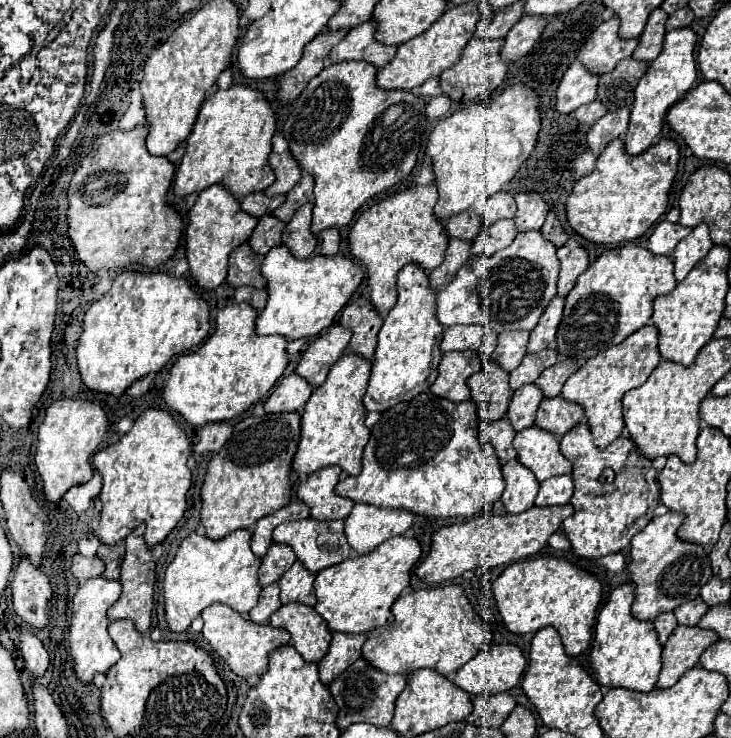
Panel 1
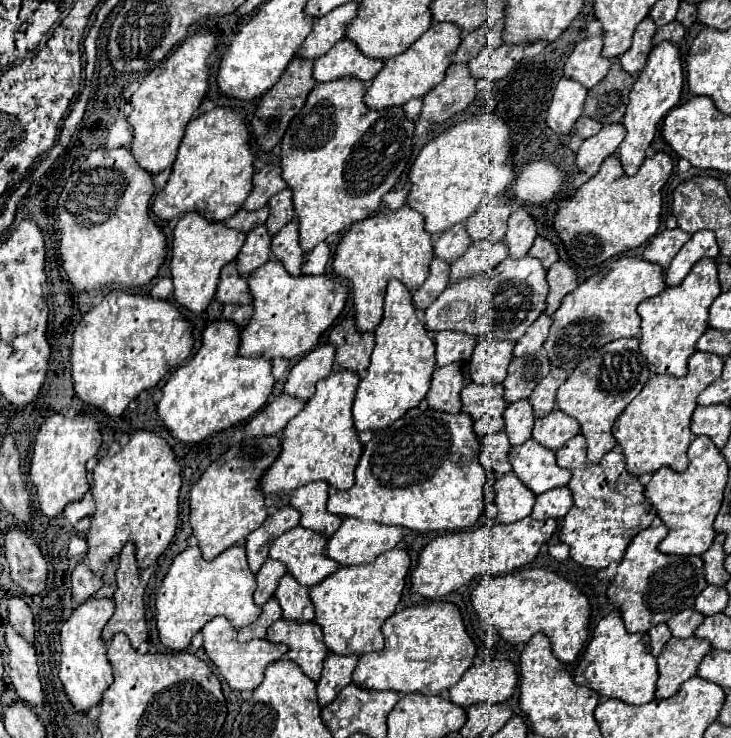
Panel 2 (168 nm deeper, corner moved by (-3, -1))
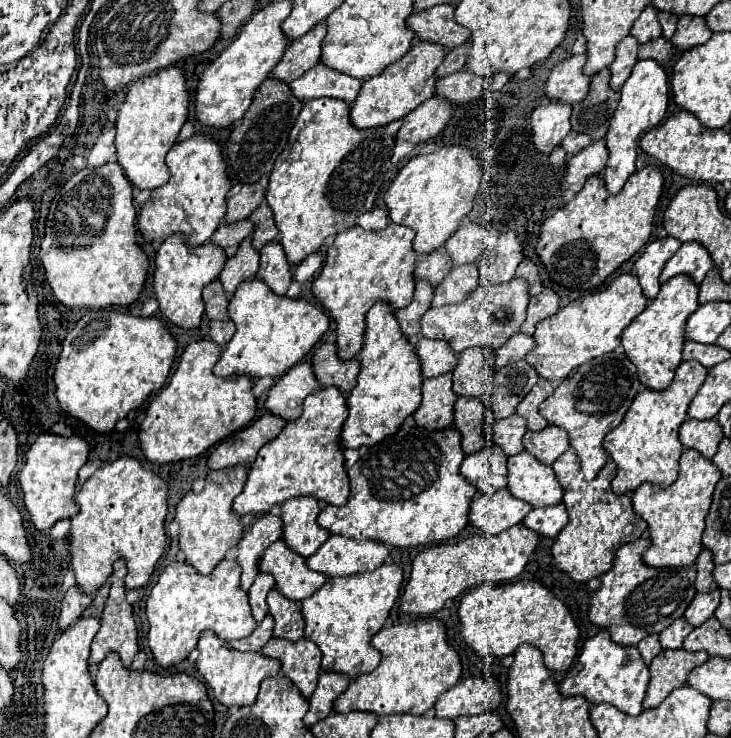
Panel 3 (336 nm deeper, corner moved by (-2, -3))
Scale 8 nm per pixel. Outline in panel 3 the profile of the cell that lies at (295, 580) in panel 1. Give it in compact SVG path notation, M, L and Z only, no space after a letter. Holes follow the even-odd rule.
M271 590L267 596L267 604L269 604L269 614L275 620L273 636L291 642L303 638L303 616L297 602L283 598L283 594L277 590Z

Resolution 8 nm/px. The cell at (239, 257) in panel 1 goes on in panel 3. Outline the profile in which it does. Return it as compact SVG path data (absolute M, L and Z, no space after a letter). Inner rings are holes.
M217 278L203 290L203 302L205 302L205 316L209 320L227 320L229 318L227 316L229 300Z

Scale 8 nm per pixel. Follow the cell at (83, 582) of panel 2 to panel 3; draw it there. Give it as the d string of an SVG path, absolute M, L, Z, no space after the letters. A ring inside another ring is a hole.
M71 586L61 602L61 614L59 614L59 632L65 632L67 626L71 626L83 610L93 602L93 596L83 594L77 586Z

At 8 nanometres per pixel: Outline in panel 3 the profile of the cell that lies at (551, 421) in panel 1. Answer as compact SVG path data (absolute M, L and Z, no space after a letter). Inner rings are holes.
M547 426L541 432L527 432L523 436L523 446L541 464L551 466L563 452L569 450L569 438L565 430L557 426Z

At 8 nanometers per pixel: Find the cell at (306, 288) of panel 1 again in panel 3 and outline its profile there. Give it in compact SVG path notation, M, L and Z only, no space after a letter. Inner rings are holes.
M251 278L237 288L229 300L227 314L235 324L235 334L213 368L213 374L221 378L235 374L245 374L251 380L265 376L279 378L293 368L329 328L329 318L321 306L307 300L275 296L267 284L257 282L257 278Z

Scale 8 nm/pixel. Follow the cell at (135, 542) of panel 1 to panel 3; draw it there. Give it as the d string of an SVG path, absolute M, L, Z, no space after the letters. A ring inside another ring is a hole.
M117 560L113 564L113 574L109 576L111 592L109 592L109 598L105 602L105 610L101 614L101 628L95 634L93 644L91 644L89 664L99 664L105 658L105 654L117 652L121 656L123 666L129 668L133 656L139 652L139 648L137 648L137 626L135 626L135 620L133 620L133 610L131 610L131 606L125 600L125 574L127 574L125 560Z

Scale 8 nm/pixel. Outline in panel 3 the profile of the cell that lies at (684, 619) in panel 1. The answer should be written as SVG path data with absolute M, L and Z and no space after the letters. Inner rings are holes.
M677 618L669 628L665 628L665 630L659 634L661 646L663 646L663 648L671 648L671 650L681 648L681 644L683 644L683 640L685 640L685 634L689 634L691 630L693 630L693 626L691 626L685 618Z

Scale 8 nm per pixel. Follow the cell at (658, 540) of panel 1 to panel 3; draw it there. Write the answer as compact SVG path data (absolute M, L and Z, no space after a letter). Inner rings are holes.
M647 536L623 544L615 552L613 568L599 578L601 586L589 600L589 622L609 630L619 646L637 646L645 636L659 634L683 616L695 596L695 568L653 568L643 564L641 554L649 544Z

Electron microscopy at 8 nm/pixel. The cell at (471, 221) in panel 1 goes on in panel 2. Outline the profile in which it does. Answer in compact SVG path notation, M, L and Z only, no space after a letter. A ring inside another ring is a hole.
M454 224L454 228L448 228L442 232L436 242L434 242L434 254L442 260L454 262L458 260L466 248L472 244L470 236L466 236L466 226L464 224Z

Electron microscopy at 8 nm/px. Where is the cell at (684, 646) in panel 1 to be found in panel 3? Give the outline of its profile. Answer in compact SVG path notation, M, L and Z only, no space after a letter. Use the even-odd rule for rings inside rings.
M661 650L659 656L653 658L649 664L651 680L647 686L647 694L643 700L643 708L655 708L659 706L667 694L675 688L685 686L689 672L703 664L709 658L709 654L703 652L687 652L687 650Z

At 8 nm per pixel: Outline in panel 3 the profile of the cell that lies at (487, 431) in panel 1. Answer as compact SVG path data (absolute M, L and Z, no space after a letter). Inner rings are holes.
M487 446L475 454L465 456L461 476L473 484L481 494L495 494L507 482L507 456L499 446Z

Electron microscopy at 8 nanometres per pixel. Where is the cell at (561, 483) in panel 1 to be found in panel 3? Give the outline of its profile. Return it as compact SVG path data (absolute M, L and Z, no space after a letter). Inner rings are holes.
M563 504L549 506L549 508L533 508L525 518L523 524L545 538L555 538L561 528L567 524L567 510Z

